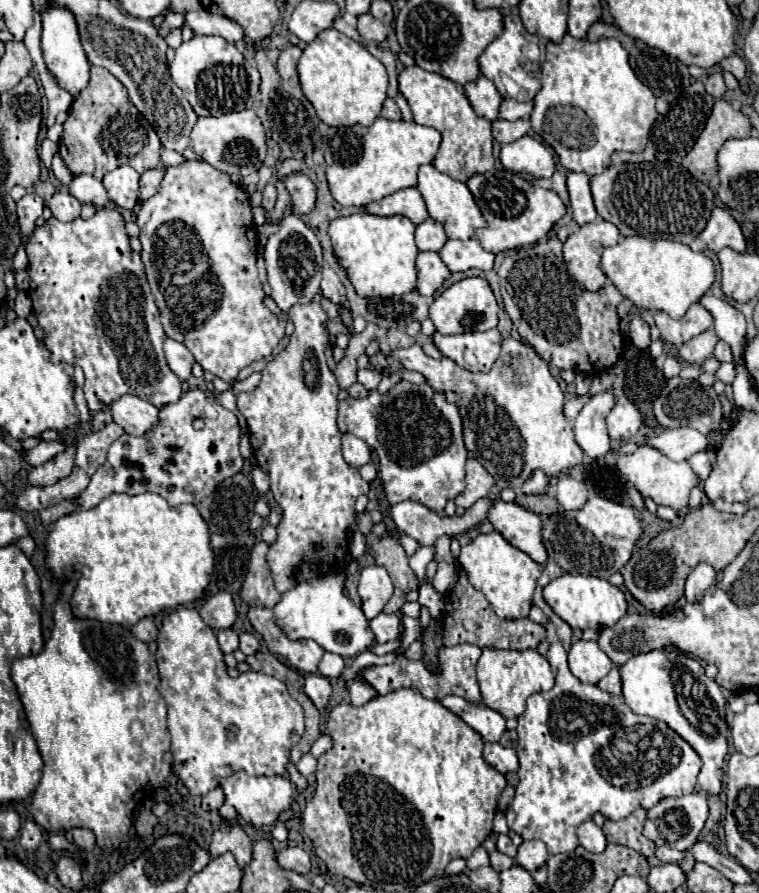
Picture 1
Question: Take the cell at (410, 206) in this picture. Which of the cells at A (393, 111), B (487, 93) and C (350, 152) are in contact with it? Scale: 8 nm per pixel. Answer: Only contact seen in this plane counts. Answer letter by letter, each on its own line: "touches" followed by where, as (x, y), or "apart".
A: apart
B: apart
C: touches (386, 195)

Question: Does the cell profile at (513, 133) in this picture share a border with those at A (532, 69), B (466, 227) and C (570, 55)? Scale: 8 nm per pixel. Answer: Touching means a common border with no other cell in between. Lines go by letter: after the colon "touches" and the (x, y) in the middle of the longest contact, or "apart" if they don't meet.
A: apart
B: apart
C: touches (530, 124)

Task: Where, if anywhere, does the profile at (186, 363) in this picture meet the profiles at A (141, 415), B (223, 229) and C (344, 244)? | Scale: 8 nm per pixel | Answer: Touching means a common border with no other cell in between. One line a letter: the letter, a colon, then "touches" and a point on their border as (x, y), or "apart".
A: apart
B: touches (185, 345)
C: apart

